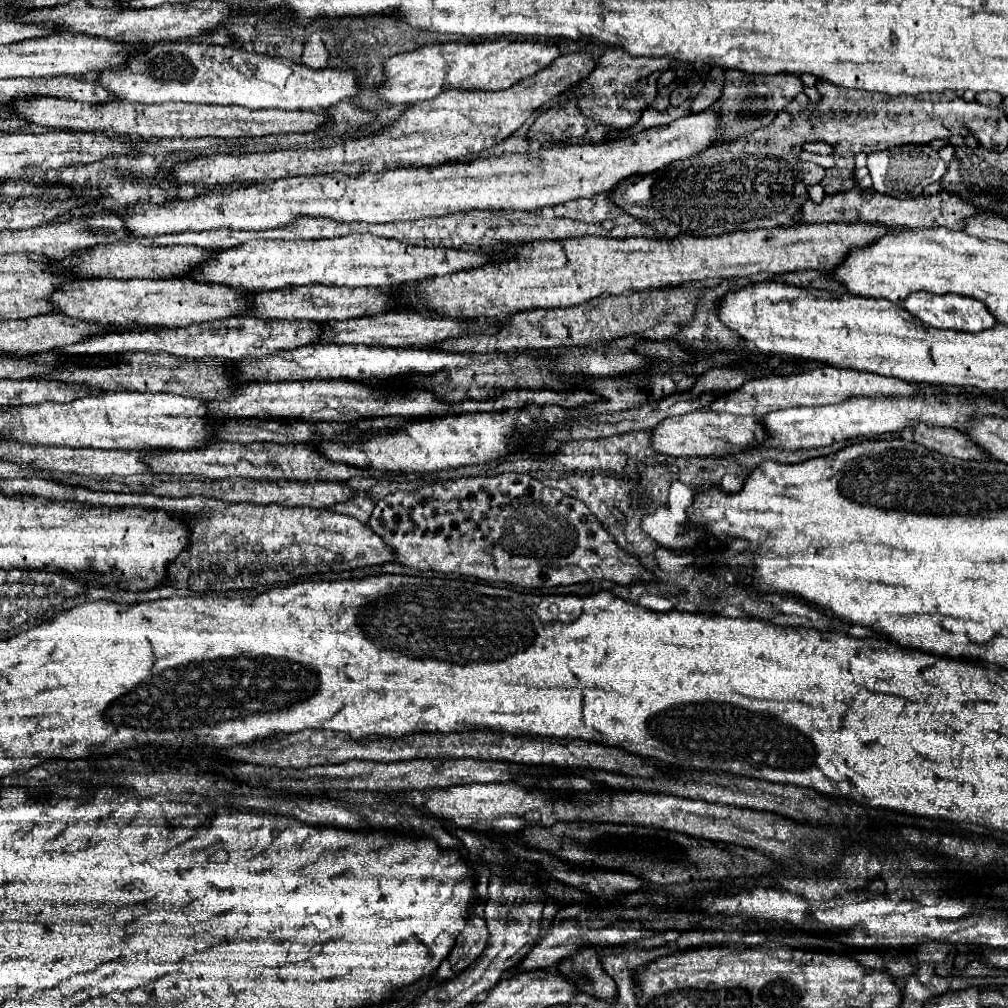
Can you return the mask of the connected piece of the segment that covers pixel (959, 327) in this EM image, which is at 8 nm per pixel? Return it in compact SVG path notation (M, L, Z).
M917 292L905 298L905 310L917 316L923 324L933 328L947 328L957 332L981 332L993 328L997 320L985 304L967 296L935 296L929 292Z

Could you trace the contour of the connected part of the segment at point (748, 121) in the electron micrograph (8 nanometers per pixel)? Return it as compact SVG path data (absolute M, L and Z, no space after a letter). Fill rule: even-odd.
M725 70L725 90L719 98L723 112L721 112L721 138L723 142L729 142L733 138L739 138L743 134L755 132L759 128L765 128L773 122L777 112L785 108L789 100L793 100L799 92L803 92L803 82L795 74L773 74L773 76L751 76L741 74L741 70ZM745 94L755 94L759 98L743 98Z

